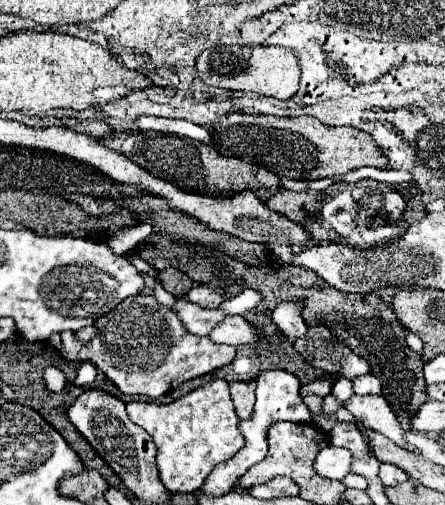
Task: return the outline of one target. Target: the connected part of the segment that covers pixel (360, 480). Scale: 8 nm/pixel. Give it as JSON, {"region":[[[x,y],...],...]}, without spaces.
{"region":[[[349,473],[349,475],[345,475],[345,479],[341,479],[341,483],[345,485],[345,487],[349,487],[349,489],[367,489],[367,481],[365,481],[365,477],[361,477],[361,475],[355,475],[355,473]]]}

